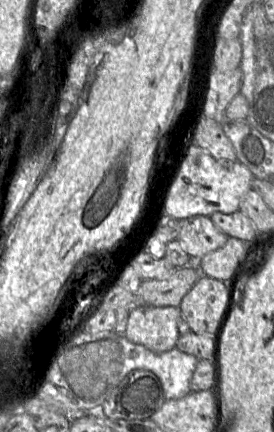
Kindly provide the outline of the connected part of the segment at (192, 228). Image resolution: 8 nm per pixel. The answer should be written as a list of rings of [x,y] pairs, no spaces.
[[[208,216],[180,220],[178,239],[191,259],[201,259],[225,245],[229,237]]]

